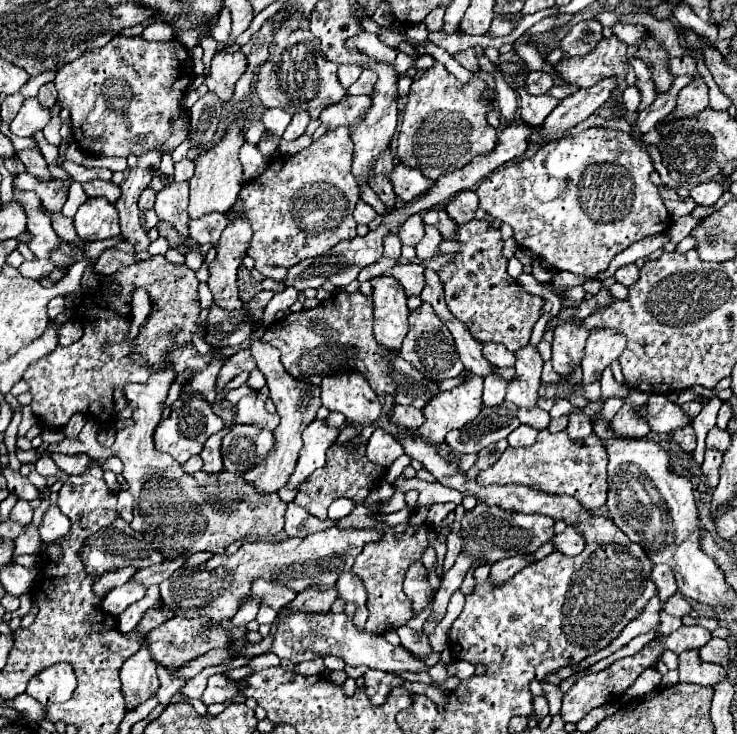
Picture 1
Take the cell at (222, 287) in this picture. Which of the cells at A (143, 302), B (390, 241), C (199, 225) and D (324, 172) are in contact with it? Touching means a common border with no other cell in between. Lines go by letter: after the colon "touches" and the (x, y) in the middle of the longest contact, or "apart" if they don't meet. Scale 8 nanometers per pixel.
A: apart
B: apart
C: touches (221, 233)
D: touches (249, 225)

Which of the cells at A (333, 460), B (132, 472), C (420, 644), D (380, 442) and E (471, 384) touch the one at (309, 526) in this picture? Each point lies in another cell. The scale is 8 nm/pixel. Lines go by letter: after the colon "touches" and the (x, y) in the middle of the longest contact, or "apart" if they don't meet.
A: touches (307, 511)
B: touches (284, 517)
C: apart
D: apart
E: apart

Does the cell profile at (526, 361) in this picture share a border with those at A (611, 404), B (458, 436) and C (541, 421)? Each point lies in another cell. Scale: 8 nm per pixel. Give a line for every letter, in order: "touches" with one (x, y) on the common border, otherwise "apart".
A: apart
B: touches (512, 402)
C: touches (527, 409)

